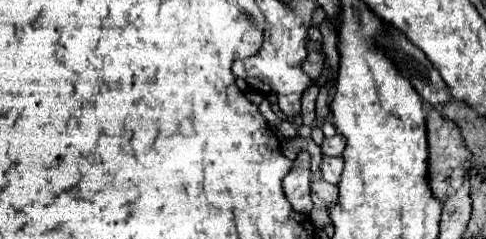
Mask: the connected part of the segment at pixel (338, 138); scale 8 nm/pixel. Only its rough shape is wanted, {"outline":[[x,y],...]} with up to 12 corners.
{"outline":[[342,135],[324,139],[324,155],[342,155],[346,141]]}

